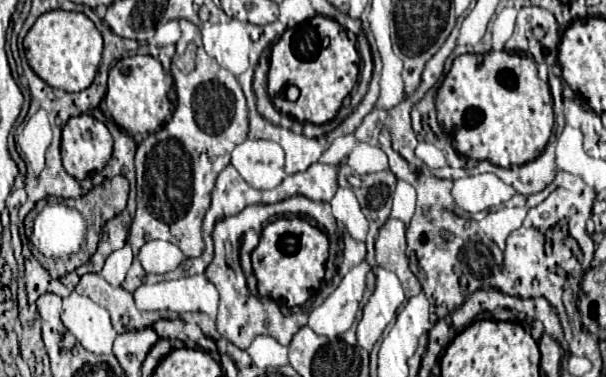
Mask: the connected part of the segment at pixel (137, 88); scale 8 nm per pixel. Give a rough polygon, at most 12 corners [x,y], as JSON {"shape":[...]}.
{"shape":[[153,56],[109,70],[105,104],[129,134],[171,116],[169,78]]}

